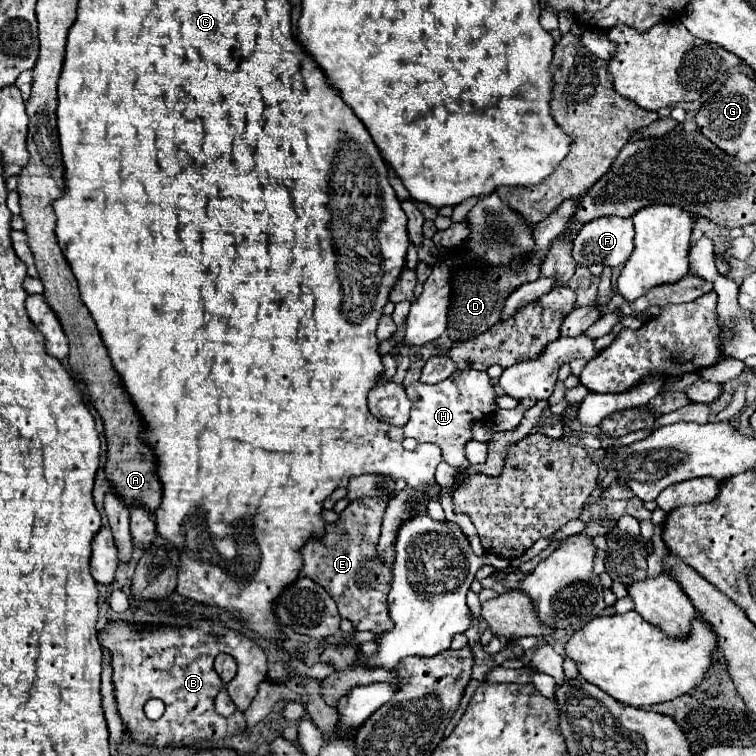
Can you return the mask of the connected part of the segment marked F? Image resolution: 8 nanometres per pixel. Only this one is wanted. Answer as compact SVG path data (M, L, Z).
M598 217L586 223L578 237L574 239L572 257L578 265L590 267L592 263L602 263L608 267L618 267L628 261L634 249L632 243L634 227L632 219L622 217Z

